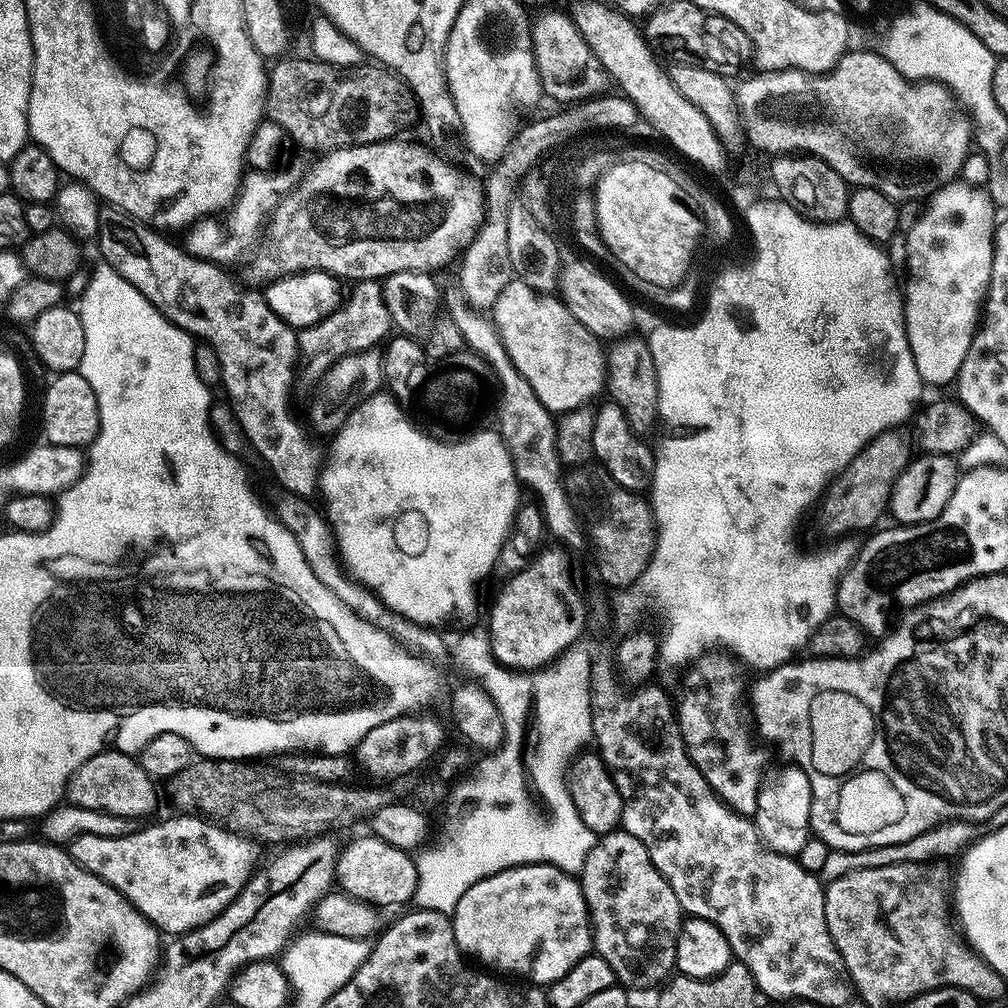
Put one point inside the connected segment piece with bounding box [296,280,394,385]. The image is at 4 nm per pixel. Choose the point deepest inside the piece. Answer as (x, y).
(362, 319)

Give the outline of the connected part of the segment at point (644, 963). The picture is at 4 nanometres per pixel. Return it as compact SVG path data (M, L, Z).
M623 830L603 833L578 879L592 921L595 955L610 962L617 981L629 990L663 985L676 967L676 943L686 913L674 898L670 882L650 862L646 846Z

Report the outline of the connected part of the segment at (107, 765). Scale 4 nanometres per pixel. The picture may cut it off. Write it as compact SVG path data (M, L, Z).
M109 750L94 754L68 779L67 803L77 804L86 810L102 810L106 814L145 818L156 808L157 781L142 770L139 759L129 753Z

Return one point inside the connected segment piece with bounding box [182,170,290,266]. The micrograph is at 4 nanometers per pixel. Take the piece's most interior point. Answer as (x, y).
(221, 242)

